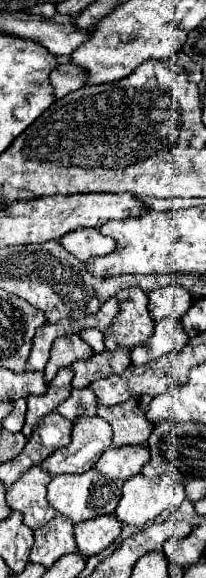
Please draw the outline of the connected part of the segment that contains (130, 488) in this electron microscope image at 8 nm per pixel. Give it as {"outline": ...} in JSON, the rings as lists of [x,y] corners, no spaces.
{"outline":[[[135,475],[121,487],[123,495],[117,505],[117,519],[127,525],[145,525],[159,513],[173,507],[177,509],[185,499],[185,491],[171,475],[145,477]]]}

